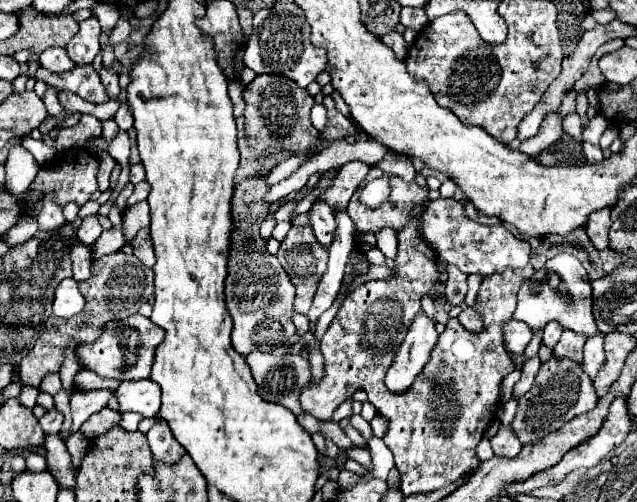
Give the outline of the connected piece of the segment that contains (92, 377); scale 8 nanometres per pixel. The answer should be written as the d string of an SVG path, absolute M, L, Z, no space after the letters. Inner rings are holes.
M82 369L74 377L74 385L78 385L78 389L84 389L84 391L86 389L110 389L110 391L116 391L120 381L118 379L102 379L96 373Z

